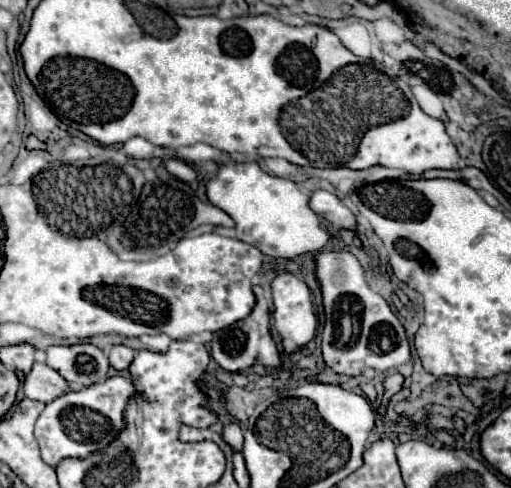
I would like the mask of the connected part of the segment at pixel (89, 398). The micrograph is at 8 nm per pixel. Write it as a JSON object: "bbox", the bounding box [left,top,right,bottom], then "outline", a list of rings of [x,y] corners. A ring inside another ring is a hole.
{"bbox":[35,375,133,467],"outline":[[[121,375],[97,381],[79,391],[67,391],[45,405],[35,423],[35,439],[41,447],[41,457],[47,465],[55,467],[65,457],[87,457],[89,453],[103,449],[121,431],[125,401],[133,393],[131,379]]]}

